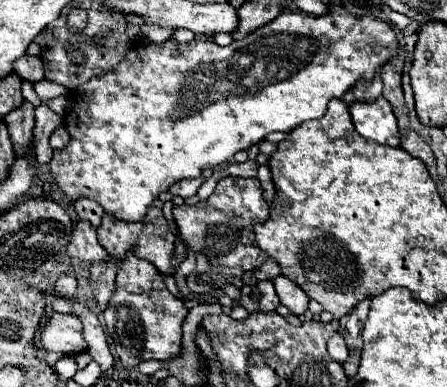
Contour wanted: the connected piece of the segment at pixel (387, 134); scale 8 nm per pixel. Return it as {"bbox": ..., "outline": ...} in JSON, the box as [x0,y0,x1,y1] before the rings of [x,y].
{"bbox":[349,97,401,147],"outline":[[[379,97],[373,103],[355,103],[349,107],[355,129],[361,137],[397,147],[401,143],[401,133],[393,109],[385,97]]]}

